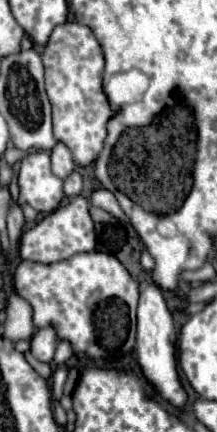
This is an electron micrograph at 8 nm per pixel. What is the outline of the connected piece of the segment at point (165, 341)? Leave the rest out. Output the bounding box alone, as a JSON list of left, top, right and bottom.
[135,284,187,408]

